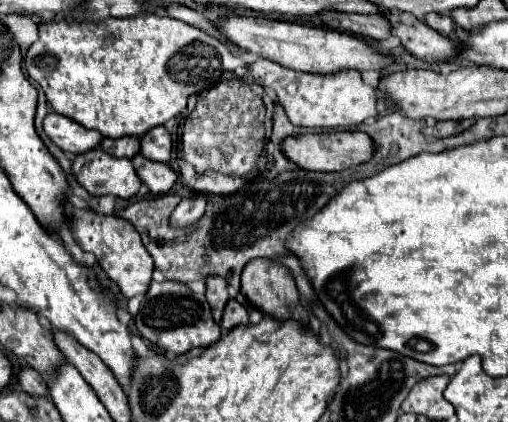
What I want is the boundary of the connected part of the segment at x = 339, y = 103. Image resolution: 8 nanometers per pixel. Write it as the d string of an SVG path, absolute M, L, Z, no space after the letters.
M256 59L246 67L246 73L262 87L274 89L276 99L284 107L292 125L348 127L360 125L364 119L376 115L376 89L362 83L360 71L356 69L346 69L334 75L314 75L288 69L268 59Z

